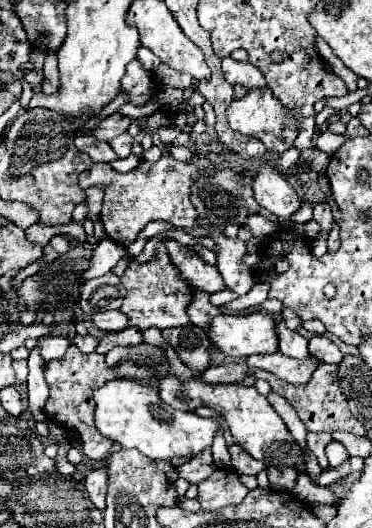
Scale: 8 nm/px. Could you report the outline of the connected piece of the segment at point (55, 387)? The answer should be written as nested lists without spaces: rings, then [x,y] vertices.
[[[73,344],[69,346],[65,358],[51,360],[45,364],[45,380],[49,384],[49,400],[45,402],[45,414],[49,420],[59,424],[61,428],[65,428],[65,430],[69,428],[71,432],[77,434],[83,440],[85,456],[89,456],[91,460],[105,460],[113,450],[111,438],[101,436],[101,432],[97,430],[97,426],[93,422],[93,410],[95,410],[93,390],[103,386],[105,380],[113,380],[113,378],[129,378],[129,380],[137,380],[137,382],[145,382],[145,384],[155,386],[159,380],[159,374],[149,366],[139,366],[129,360],[123,360],[121,364],[115,364],[109,368],[105,364],[103,354],[97,354],[97,352],[83,354]]]

